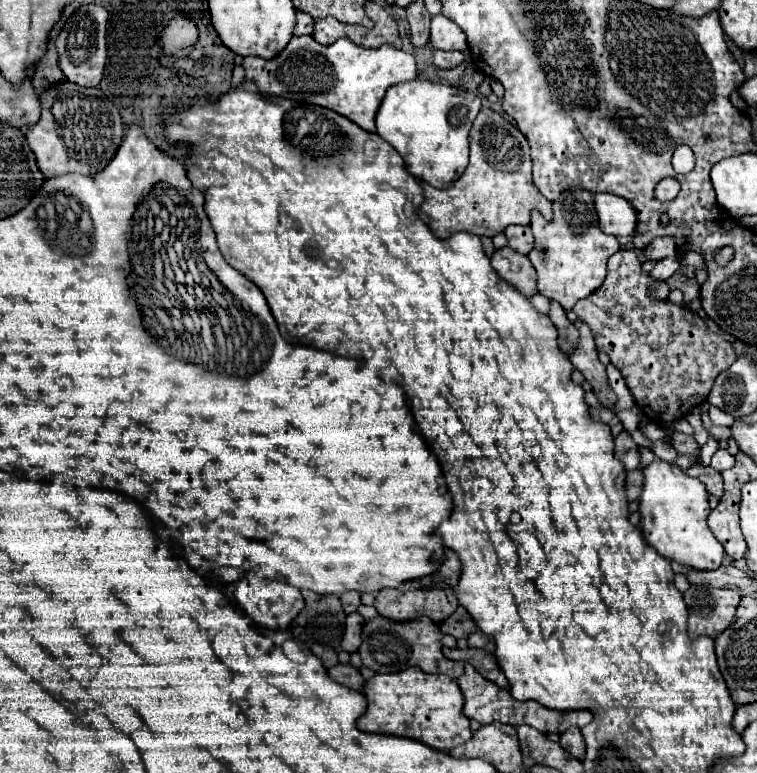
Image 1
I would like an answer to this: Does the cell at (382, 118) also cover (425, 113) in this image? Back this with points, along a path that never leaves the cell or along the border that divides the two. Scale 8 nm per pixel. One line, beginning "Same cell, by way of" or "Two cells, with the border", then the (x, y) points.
Same cell, by way of (412, 115)

